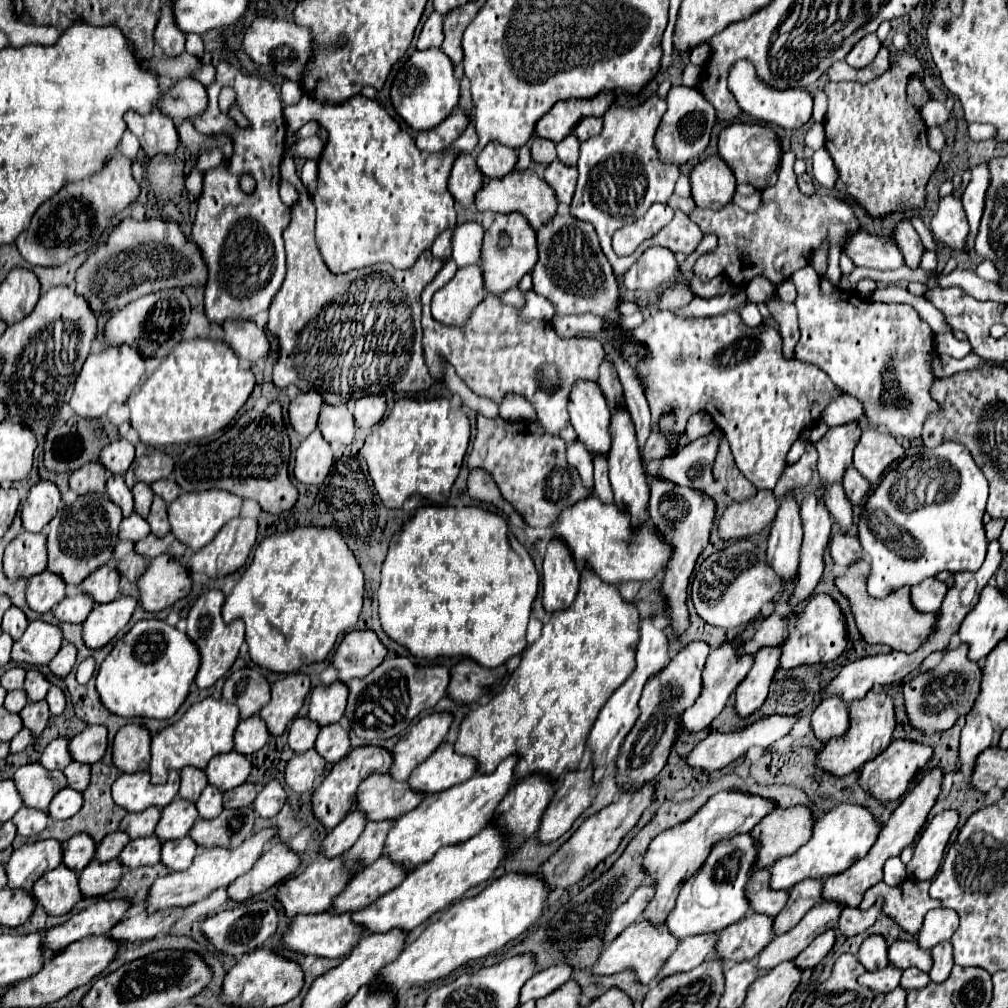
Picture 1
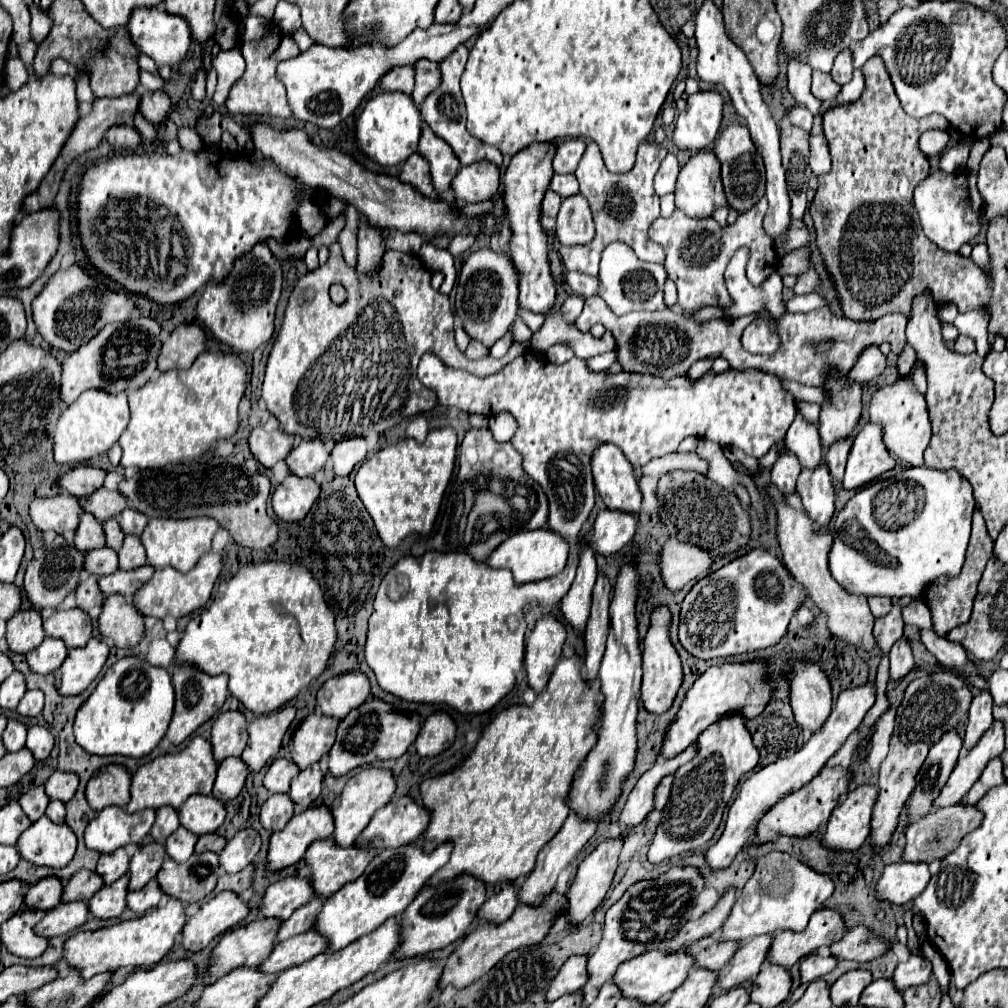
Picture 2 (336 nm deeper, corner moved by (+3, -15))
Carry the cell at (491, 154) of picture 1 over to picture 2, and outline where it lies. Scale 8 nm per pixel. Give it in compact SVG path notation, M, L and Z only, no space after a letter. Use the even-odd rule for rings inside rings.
M482 160L470 166L462 166L452 180L456 200L484 202L490 200L500 186L500 168L490 160Z

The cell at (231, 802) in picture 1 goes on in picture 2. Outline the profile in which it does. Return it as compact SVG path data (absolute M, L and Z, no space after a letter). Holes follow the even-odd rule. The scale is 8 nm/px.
M216 832L208 834L208 836L200 836L198 842L196 842L196 852L206 852L206 850L212 850L212 852L220 852L222 848L226 846L226 838L224 836L218 836Z

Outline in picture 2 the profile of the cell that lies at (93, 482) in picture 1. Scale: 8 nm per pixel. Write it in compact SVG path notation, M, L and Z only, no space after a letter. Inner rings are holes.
M60 492L52 498L36 498L30 504L30 516L38 530L54 530L56 534L76 530L80 522L80 502L68 492Z

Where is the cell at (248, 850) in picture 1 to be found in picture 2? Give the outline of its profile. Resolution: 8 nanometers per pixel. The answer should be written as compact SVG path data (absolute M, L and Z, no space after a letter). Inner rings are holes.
M168 896L166 906L158 906L156 910L152 910L140 918L124 920L124 922L112 924L108 928L100 928L96 932L82 930L82 932L72 934L66 940L64 958L70 966L78 968L82 972L82 978L86 978L86 980L100 972L106 972L106 970L118 970L118 968L126 968L126 966L154 966L170 952L170 948L174 946L178 934L182 932L182 928L186 924L186 920L188 920L186 904L182 900Z

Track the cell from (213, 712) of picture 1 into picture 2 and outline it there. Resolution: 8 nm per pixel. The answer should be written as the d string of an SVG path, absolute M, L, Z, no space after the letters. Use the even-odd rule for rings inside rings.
M194 736L186 748L182 748L176 754L162 754L148 764L142 764L134 776L132 776L132 800L128 802L126 810L138 812L144 808L162 808L162 806L174 806L180 808L190 794L210 794L216 778L216 760L212 754L210 740L202 736Z

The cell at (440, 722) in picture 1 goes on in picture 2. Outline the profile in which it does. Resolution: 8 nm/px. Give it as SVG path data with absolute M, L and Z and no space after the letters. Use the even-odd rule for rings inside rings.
M364 768L362 772L358 772L356 776L352 776L348 780L348 784L344 786L344 792L340 796L340 802L332 806L332 814L334 814L334 840L340 846L350 846L354 844L354 840L360 836L360 832L368 826L368 820L374 816L374 812L382 806L386 806L390 802L390 798L396 792L396 776L392 770L384 770L384 768Z

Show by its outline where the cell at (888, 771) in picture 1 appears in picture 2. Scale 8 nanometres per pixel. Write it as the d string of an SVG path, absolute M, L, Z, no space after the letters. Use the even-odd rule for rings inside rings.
M864 784L848 792L846 800L838 804L828 820L824 844L832 850L858 850L870 836L870 820L876 804L878 786Z

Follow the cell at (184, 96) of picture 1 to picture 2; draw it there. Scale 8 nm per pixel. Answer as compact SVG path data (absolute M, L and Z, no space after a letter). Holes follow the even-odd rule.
M146 92L140 100L140 112L152 124L160 124L170 110L170 96L166 92Z

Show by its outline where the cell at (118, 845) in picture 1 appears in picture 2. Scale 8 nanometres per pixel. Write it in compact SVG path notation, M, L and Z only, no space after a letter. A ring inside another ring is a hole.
M76 872L76 876L72 876L66 886L64 886L64 894L62 894L62 902L74 902L74 900L88 900L94 896L94 892L98 892L104 886L104 880L100 880L100 874L96 872Z

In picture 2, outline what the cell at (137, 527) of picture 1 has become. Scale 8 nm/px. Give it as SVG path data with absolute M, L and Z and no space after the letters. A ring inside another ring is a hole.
M104 546L104 548L98 548L98 550L90 550L86 560L84 560L84 568L92 574L98 574L98 576L104 576L104 574L112 574L118 570L118 564L116 564L116 550Z

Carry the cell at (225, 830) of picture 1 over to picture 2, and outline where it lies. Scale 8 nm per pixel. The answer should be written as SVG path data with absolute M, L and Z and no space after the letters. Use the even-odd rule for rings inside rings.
M204 852L192 854L184 864L166 858L156 878L166 894L176 896L182 902L198 902L216 888L220 872L220 856Z

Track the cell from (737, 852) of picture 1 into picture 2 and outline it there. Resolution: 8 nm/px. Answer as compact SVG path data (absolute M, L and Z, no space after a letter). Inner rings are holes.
M688 946L676 950L676 952L660 952L660 950L652 950L652 952L644 952L632 960L626 960L624 964L620 964L620 968L614 974L614 984L620 986L622 994L628 998L638 998L644 1004L650 1002L658 1002L662 1000L666 994L674 992L688 976L688 972L692 970L692 956L688 956Z

